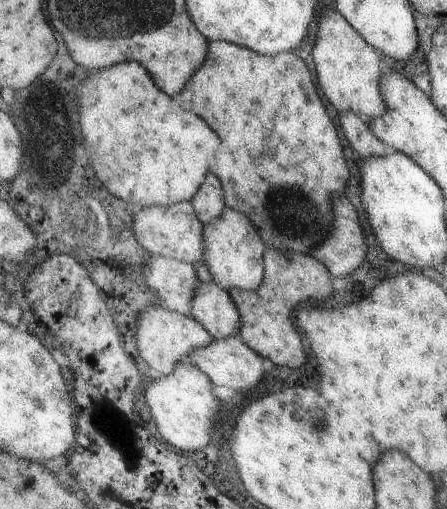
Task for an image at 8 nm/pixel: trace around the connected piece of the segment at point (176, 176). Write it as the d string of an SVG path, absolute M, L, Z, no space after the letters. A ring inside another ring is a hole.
M124 62L104 68L88 76L80 84L76 96L80 102L78 112L84 130L84 142L88 148L92 146L90 150L94 170L98 172L98 178L106 184L106 188L110 188L110 192L126 202L142 204L142 208L152 205L169 207L184 200L194 200L194 194L204 184L210 170L208 160L216 156L220 148L220 138L202 118L192 116L192 112L186 112L176 100L158 90L152 76L142 64Z

